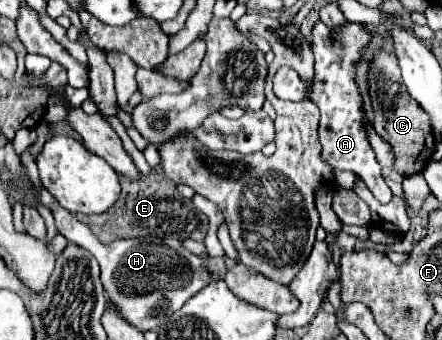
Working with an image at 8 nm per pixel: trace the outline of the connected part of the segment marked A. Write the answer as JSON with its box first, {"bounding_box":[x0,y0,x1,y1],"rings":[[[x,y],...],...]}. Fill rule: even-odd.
{"bounding_box":[273,21,392,203],"rings":[[[322,21],[314,25],[314,41],[312,49],[316,55],[316,75],[314,75],[314,87],[308,89],[306,83],[297,77],[295,71],[287,71],[287,67],[281,67],[273,78],[273,92],[278,99],[286,101],[300,101],[306,95],[318,103],[322,119],[320,119],[320,143],[322,143],[322,159],[330,163],[334,169],[346,169],[360,175],[360,179],[366,183],[366,187],[374,193],[374,197],[380,203],[388,203],[392,199],[392,191],[386,185],[380,163],[376,161],[376,153],[372,151],[366,131],[362,125],[362,97],[358,93],[358,85],[354,81],[356,77],[356,63],[360,59],[360,51],[370,41],[370,33],[358,25],[348,23],[336,33],[326,27]]]}

